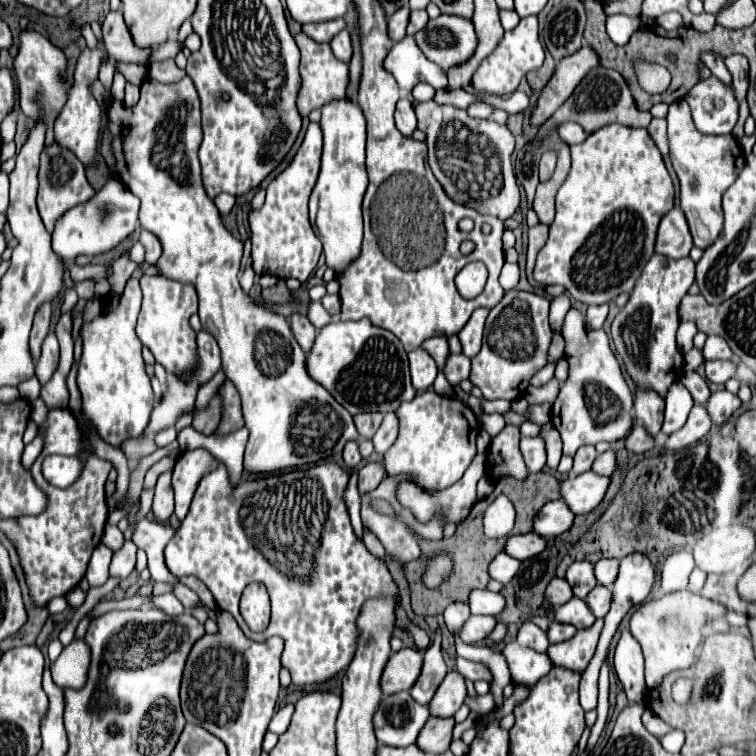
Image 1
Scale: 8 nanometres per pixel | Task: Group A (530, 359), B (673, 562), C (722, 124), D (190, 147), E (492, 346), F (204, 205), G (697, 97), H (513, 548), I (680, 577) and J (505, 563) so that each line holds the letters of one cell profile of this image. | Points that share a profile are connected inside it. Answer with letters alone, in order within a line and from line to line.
A E
B I
C G
D F
H
J

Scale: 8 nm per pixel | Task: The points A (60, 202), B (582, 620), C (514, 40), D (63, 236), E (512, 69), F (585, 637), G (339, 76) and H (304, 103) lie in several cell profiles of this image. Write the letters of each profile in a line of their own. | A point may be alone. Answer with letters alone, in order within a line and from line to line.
A
B
C E
D
F
G H

